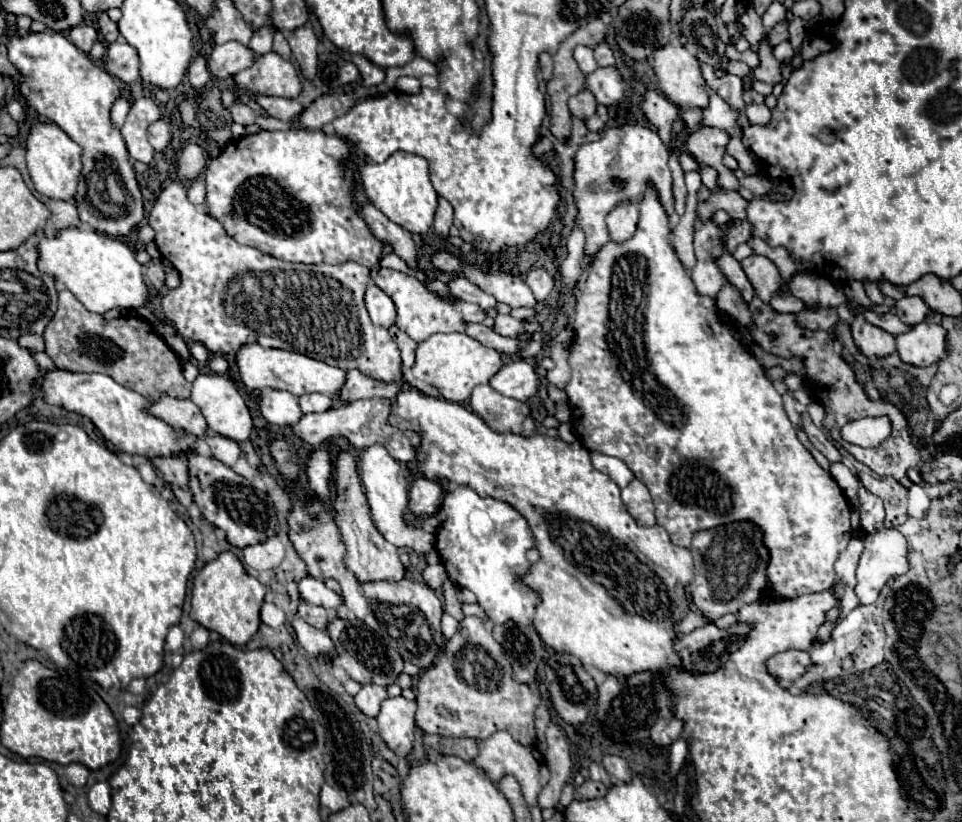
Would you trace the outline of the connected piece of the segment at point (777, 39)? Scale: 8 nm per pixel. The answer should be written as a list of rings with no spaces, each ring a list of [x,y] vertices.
[[[783,21],[775,25],[775,29],[769,33],[769,45],[779,45],[781,41],[789,41],[789,21]]]

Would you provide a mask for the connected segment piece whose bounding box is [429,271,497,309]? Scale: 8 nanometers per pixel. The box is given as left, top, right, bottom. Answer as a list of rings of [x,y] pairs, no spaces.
[[[429,271],[429,273],[431,273],[433,277],[437,277],[437,279],[441,279],[443,283],[447,283],[451,295],[455,295],[457,299],[461,299],[461,301],[469,301],[469,303],[475,303],[475,305],[479,305],[481,309],[495,309],[497,299],[495,299],[493,295],[481,291],[477,285],[469,283],[467,279],[461,279],[461,277],[451,279],[449,275],[445,275],[445,273],[435,273],[435,271]]]

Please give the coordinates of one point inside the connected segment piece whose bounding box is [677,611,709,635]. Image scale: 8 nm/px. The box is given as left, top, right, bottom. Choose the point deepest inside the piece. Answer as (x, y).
(693, 620)

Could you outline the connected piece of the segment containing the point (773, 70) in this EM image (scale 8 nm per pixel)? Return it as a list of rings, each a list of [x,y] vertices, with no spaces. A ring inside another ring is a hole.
[[[761,43],[757,53],[759,53],[759,59],[761,59],[761,65],[753,71],[753,77],[755,77],[757,81],[771,83],[771,85],[781,83],[781,65],[779,65],[779,61],[773,57],[773,51],[771,51],[765,43]]]

